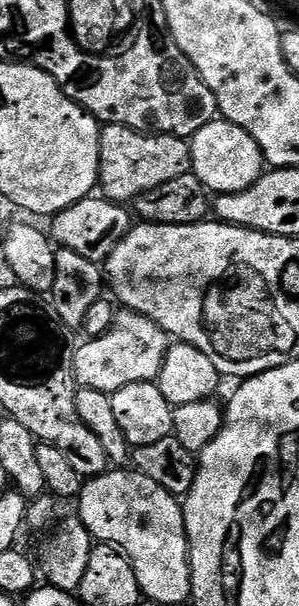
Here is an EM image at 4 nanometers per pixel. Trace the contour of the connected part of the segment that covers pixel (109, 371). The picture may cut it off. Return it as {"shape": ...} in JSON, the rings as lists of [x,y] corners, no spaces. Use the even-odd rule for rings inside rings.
{"shape":[[[120,312],[116,323],[97,338],[88,338],[75,347],[76,384],[80,388],[94,388],[98,392],[113,394],[126,384],[156,382],[162,372],[162,364],[168,355],[170,336],[154,320],[141,314]]]}

